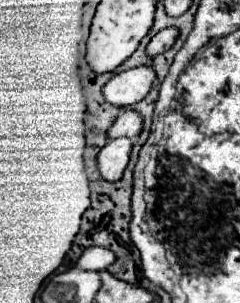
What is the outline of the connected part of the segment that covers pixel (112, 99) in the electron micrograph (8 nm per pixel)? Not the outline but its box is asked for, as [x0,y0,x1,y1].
[103,66,155,106]

